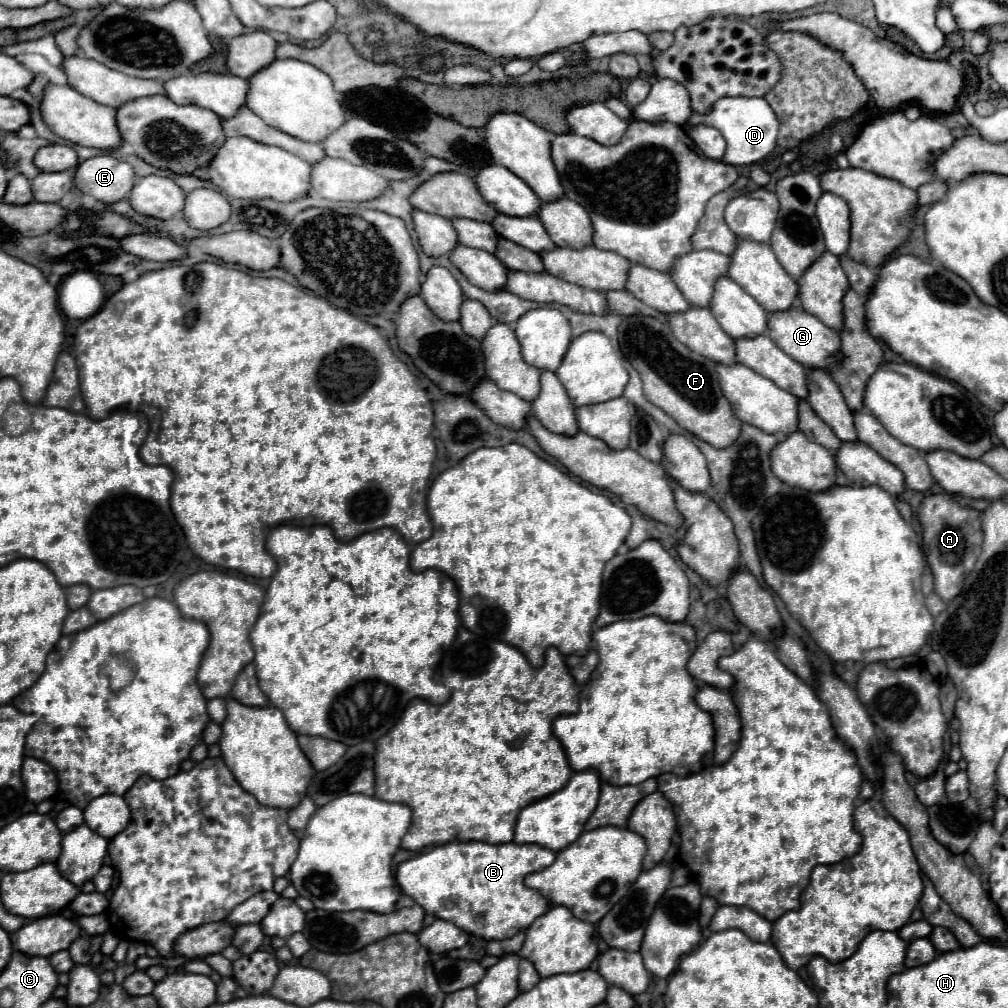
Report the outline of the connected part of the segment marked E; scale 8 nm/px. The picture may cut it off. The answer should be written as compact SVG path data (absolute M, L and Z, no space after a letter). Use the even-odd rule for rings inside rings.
M96 155L78 163L74 173L74 185L94 199L112 205L126 199L136 181L132 165L112 155Z

